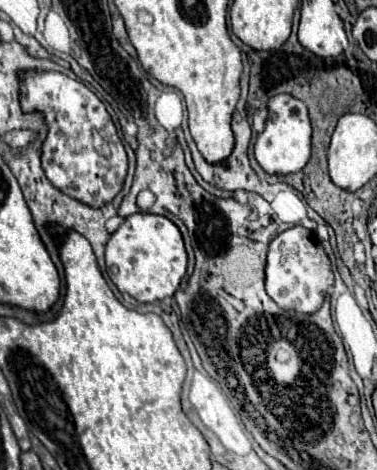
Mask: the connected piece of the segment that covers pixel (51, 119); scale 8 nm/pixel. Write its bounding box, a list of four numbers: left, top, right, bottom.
[19,71,129,209]

